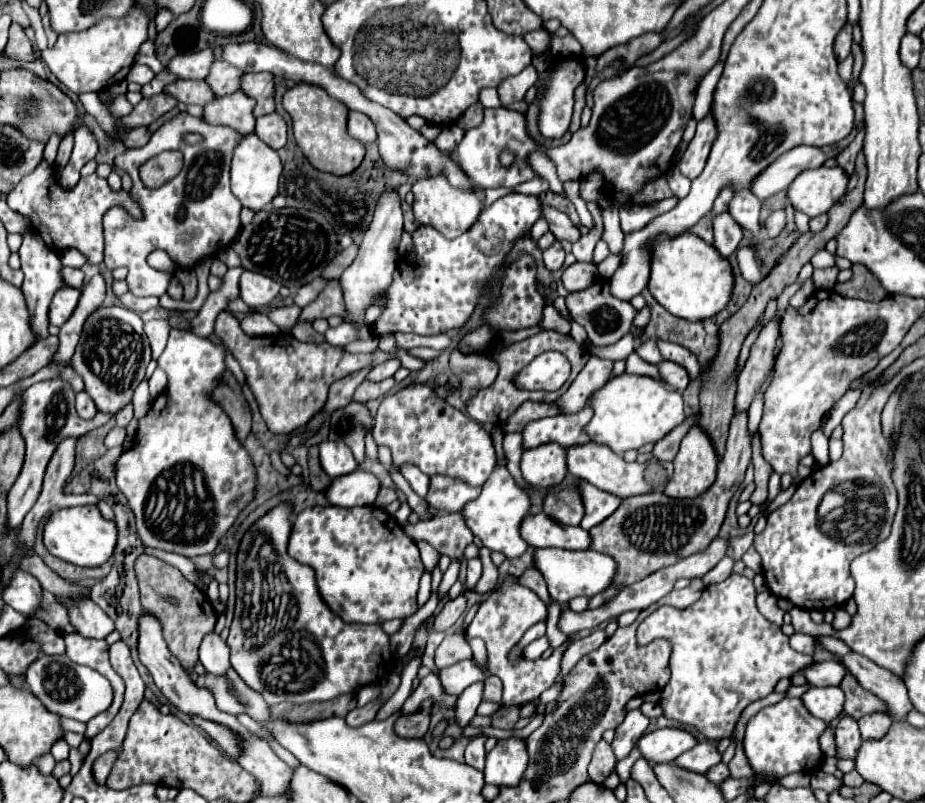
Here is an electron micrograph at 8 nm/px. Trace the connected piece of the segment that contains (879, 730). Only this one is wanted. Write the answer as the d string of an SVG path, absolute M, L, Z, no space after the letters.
M871 713L871 715L863 715L863 719L859 719L859 731L863 739L879 739L887 733L891 725L891 719L887 719L885 713Z

